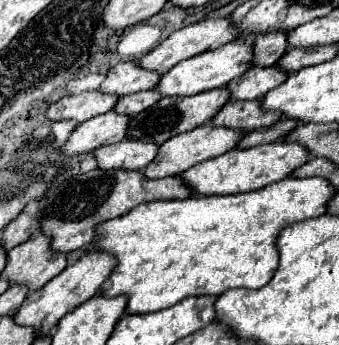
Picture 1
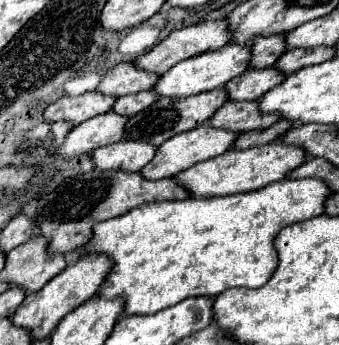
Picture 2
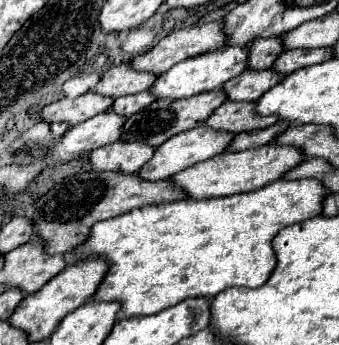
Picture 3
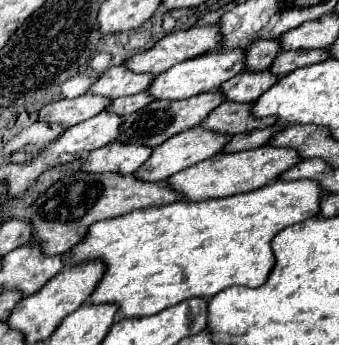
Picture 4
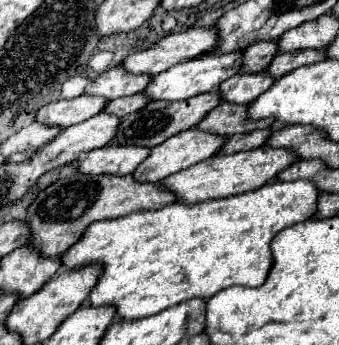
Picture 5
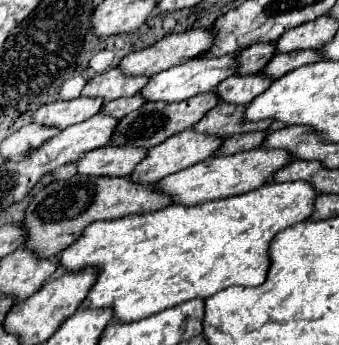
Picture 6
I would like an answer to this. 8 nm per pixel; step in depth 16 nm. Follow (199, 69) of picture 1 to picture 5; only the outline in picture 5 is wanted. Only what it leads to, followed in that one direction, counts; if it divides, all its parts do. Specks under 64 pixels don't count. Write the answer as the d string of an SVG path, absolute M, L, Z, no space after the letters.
M240 50L230 52L230 54L222 54L222 56L212 56L212 54L206 56L204 54L204 56L192 58L192 60L184 62L184 64L176 64L170 70L152 76L152 80L144 88L144 96L150 98L150 100L166 100L166 102L186 100L186 98L192 98L196 94L216 90L220 82L224 82L226 78L238 74L238 70L240 70Z

